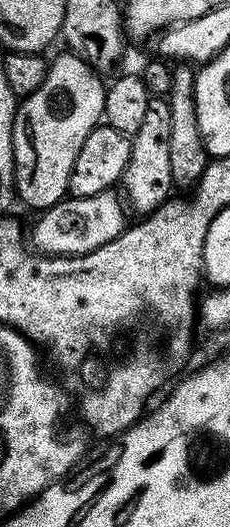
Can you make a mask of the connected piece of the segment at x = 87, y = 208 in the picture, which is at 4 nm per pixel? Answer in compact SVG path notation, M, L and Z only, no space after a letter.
M115 190L94 193L94 197L65 197L37 218L32 231L30 227L31 246L42 255L85 255L124 232L124 211L125 204Z

